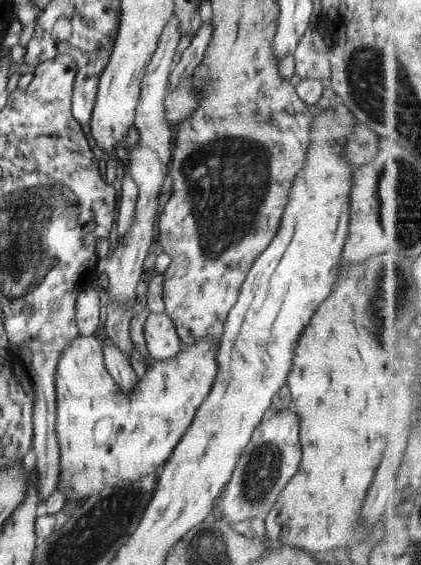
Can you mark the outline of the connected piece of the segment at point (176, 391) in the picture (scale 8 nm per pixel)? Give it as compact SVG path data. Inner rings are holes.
M83 336L75 338L67 348L63 348L63 352L59 354L57 358L56 369L56 436L58 437L58 446L60 449L60 464L61 464L61 477L59 477L58 489L65 494L66 504L67 501L86 501L91 496L98 495L103 488L107 486L115 486L122 481L137 482L139 478L147 476L147 474L158 473L161 467L166 463L167 458L171 456L173 450L177 447L179 440L183 437L183 434L187 431L187 428L191 425L193 418L197 410L200 409L201 404L205 401L205 398L210 394L213 387L216 375L218 374L217 365L217 352L220 344L215 344L213 338L205 336L205 338L199 338L195 344L189 346L182 346L182 349L177 355L164 361L155 360L147 369L143 379L130 390L130 392L122 392L120 387L114 382L114 379L109 375L104 363L104 352L102 351L102 343L100 343L95 336Z

